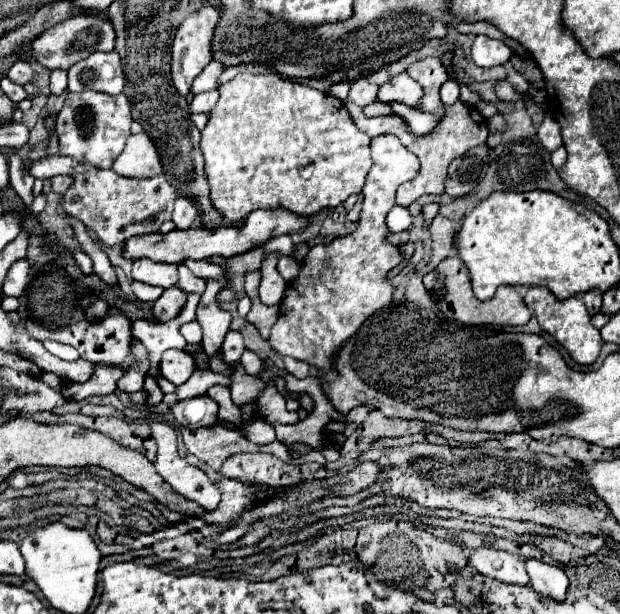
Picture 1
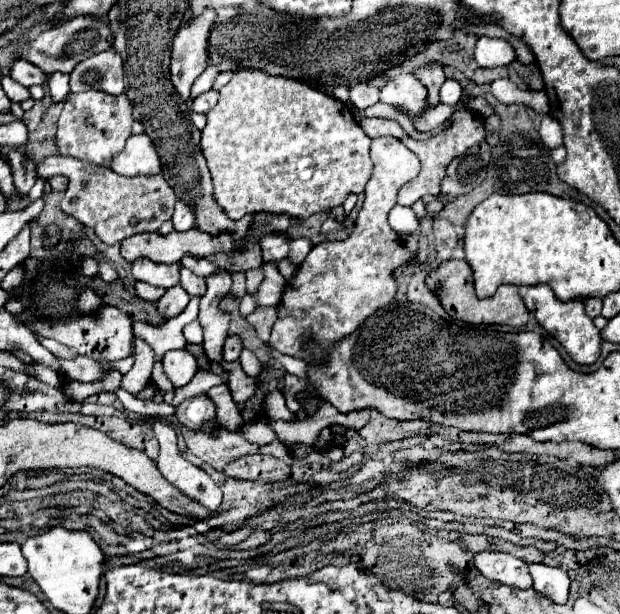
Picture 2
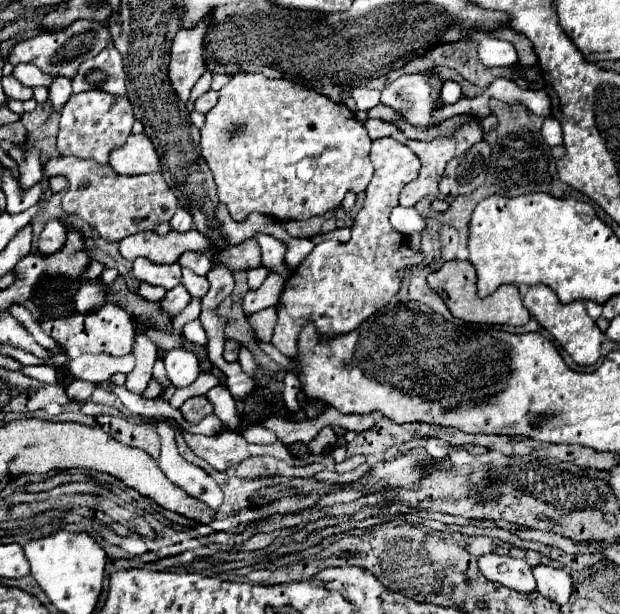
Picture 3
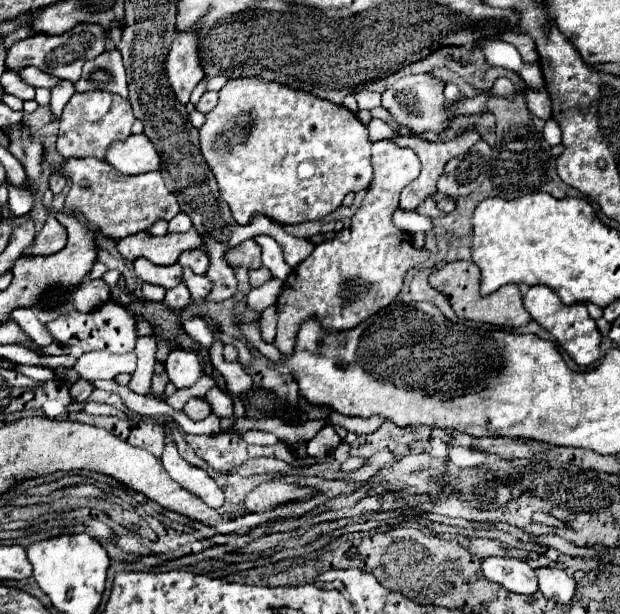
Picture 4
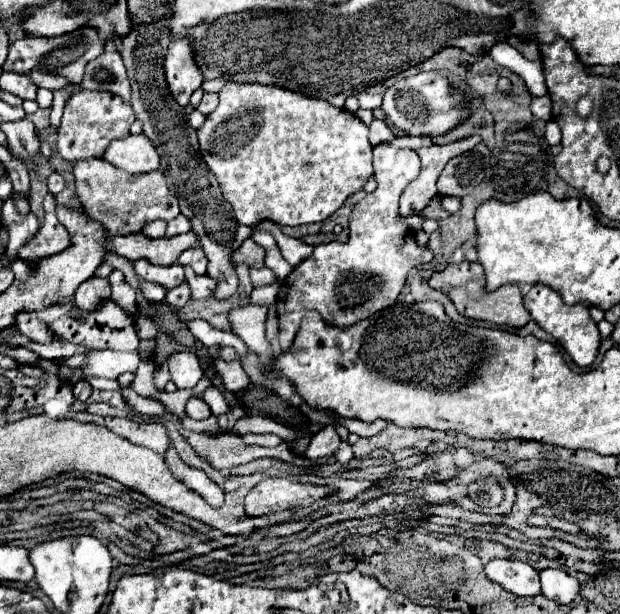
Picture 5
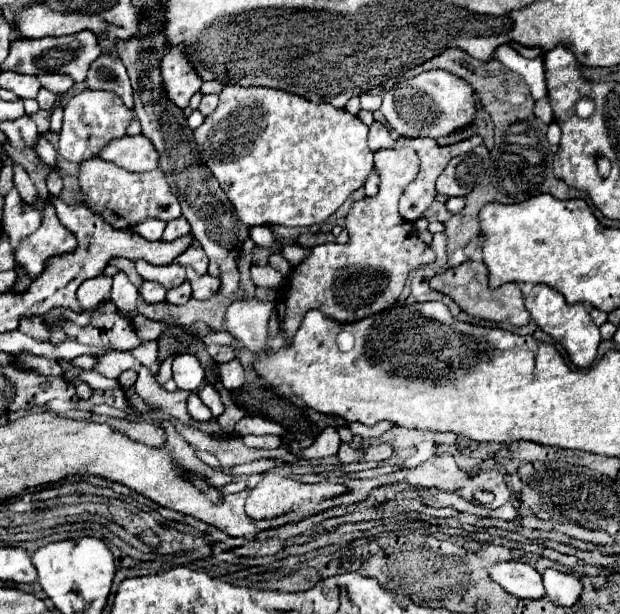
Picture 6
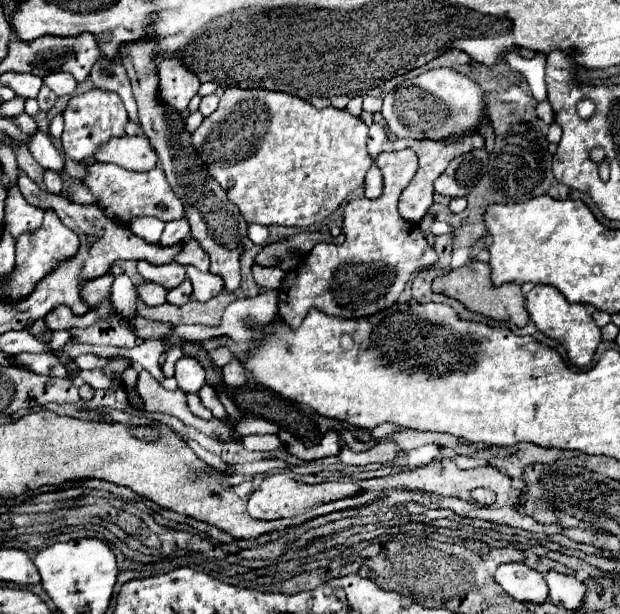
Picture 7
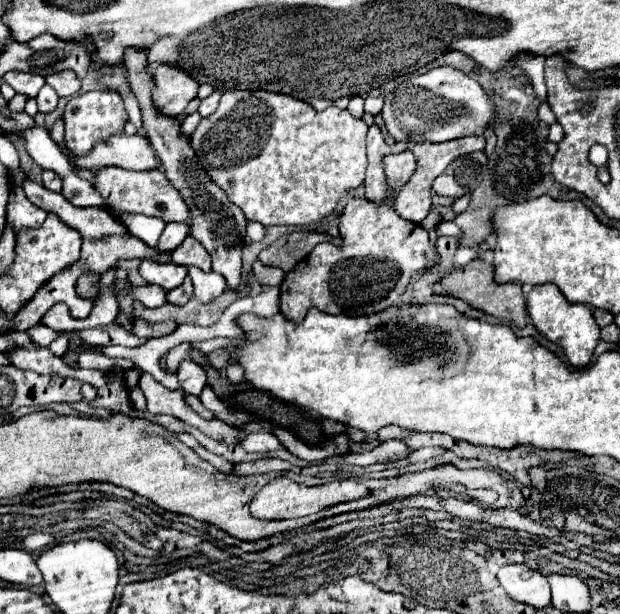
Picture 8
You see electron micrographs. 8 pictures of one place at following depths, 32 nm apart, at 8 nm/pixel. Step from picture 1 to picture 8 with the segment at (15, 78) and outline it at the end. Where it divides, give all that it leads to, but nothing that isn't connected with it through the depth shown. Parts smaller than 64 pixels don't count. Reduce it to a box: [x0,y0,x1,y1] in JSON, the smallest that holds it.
[46,70,82,98]

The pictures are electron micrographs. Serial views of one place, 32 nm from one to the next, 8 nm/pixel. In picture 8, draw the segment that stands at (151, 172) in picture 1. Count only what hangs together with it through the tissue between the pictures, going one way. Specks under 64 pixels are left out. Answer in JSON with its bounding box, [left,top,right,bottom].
[70,134,156,172]

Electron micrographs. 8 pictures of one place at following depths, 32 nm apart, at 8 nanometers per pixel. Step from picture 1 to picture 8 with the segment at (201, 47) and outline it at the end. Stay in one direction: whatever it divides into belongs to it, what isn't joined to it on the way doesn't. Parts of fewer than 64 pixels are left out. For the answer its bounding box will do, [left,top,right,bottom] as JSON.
[152,64,198,116]

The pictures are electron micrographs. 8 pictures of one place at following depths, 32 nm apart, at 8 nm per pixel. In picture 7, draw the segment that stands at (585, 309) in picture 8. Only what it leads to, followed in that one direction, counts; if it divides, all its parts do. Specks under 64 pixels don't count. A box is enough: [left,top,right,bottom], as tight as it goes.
[525,284,600,368]

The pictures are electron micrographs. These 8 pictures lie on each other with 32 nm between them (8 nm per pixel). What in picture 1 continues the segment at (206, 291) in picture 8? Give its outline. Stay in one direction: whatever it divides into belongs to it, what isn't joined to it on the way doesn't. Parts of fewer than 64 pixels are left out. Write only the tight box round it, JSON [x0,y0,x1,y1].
[178,264,206,294]

